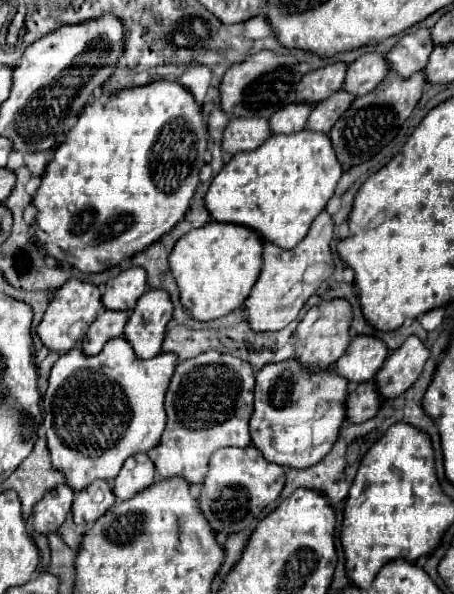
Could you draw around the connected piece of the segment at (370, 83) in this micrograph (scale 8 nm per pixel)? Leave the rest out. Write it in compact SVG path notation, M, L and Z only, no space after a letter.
M380 53L360 55L354 63L348 65L344 91L348 91L354 97L370 93L386 77L386 73L388 73L388 63L384 61L384 55Z

